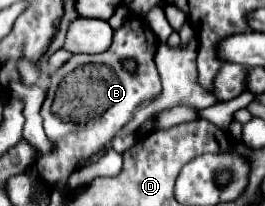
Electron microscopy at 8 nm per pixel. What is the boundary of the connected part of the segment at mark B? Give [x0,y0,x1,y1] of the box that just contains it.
[37,18,159,190]

